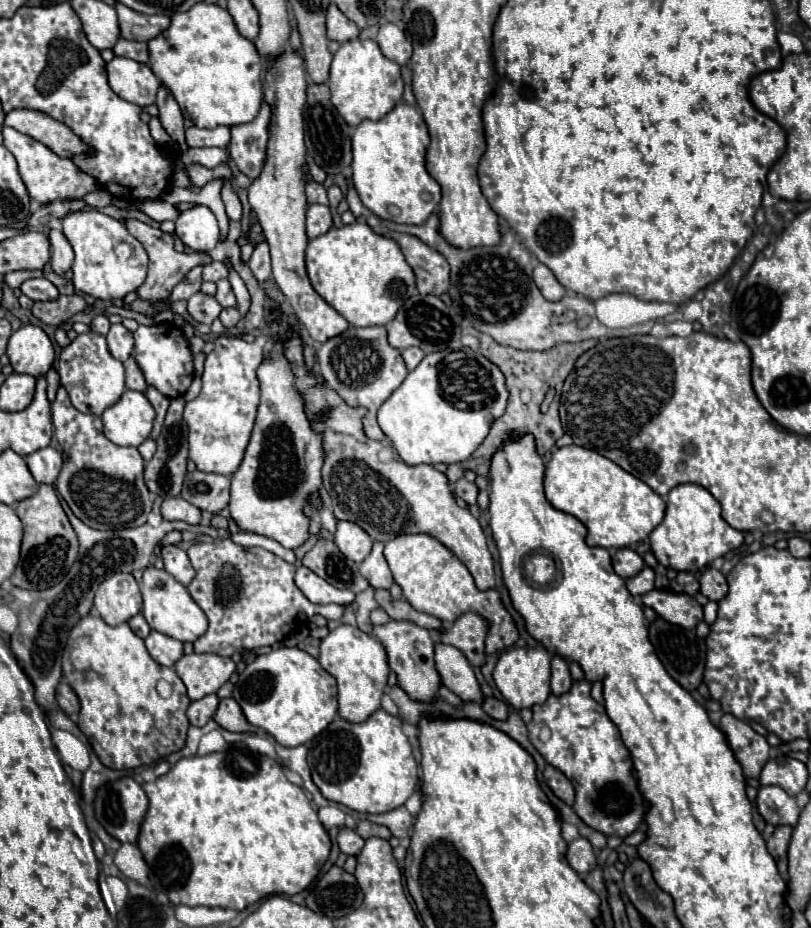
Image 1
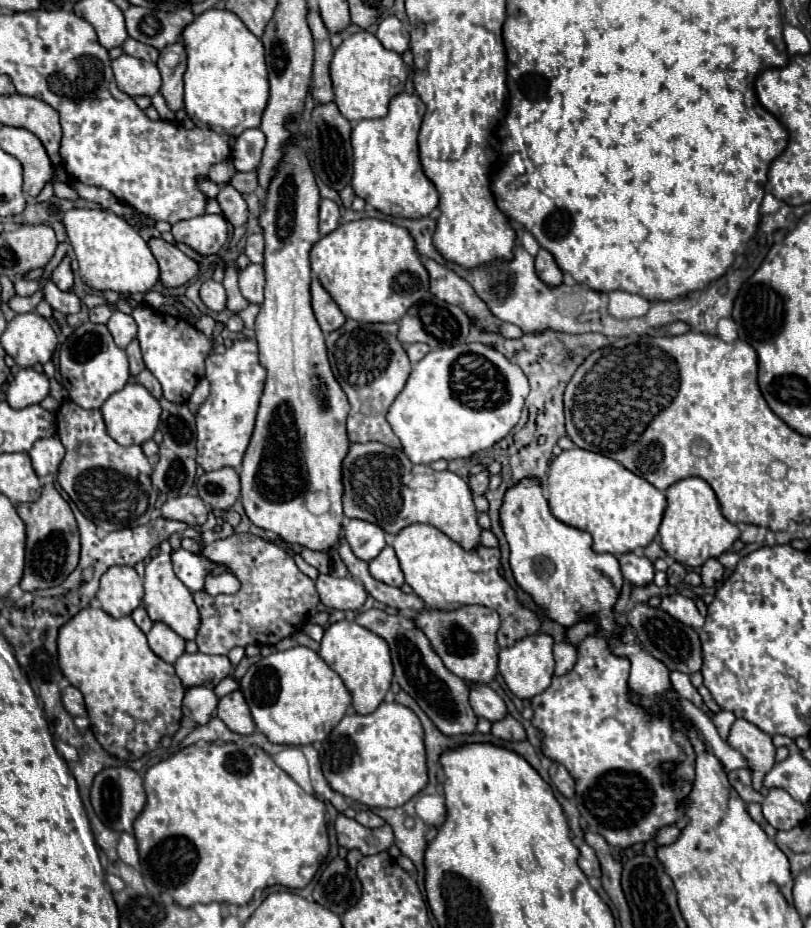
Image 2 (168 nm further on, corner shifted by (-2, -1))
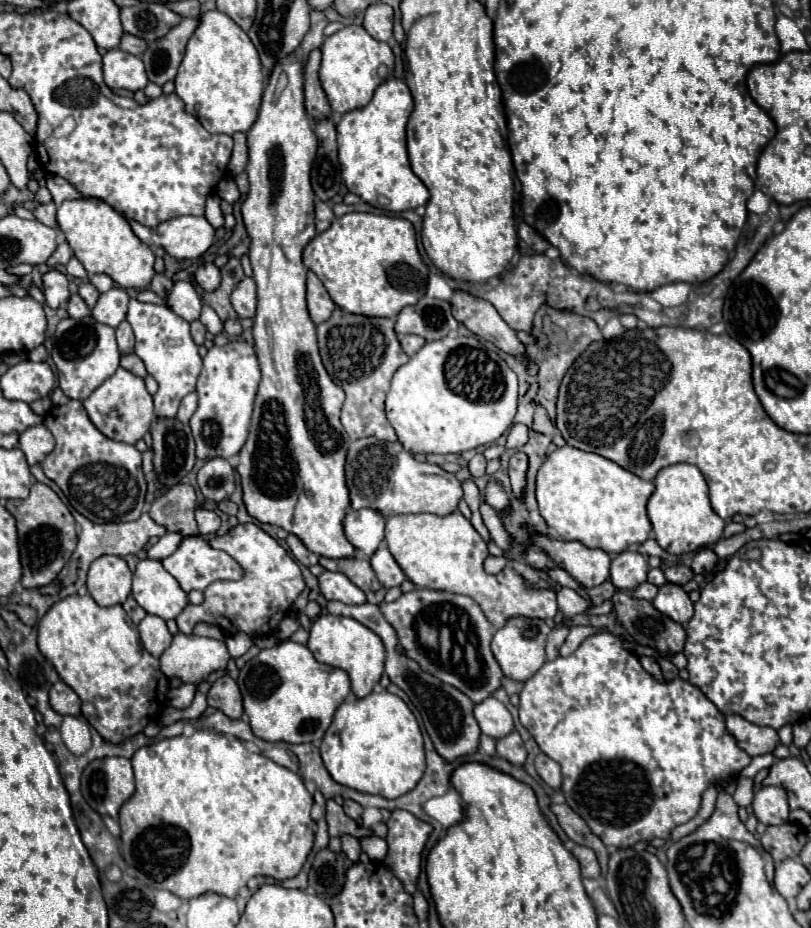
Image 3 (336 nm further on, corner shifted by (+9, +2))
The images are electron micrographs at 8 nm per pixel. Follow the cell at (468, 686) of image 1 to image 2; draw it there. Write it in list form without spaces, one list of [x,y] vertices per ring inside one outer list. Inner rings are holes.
[[[473,685],[469,687],[471,695],[471,707],[477,713],[477,717],[483,717],[491,723],[501,721],[507,715],[507,707],[503,703],[503,699],[489,687],[489,685]]]

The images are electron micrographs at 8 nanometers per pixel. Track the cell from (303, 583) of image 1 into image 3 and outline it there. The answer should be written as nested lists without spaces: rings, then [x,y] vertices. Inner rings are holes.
[[[324,570],[318,576],[318,588],[320,588],[320,592],[324,594],[326,600],[340,600],[344,604],[364,604],[366,602],[364,592],[358,586],[354,586],[340,572]]]

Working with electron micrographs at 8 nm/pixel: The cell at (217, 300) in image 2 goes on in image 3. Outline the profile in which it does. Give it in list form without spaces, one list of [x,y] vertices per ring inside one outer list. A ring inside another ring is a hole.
[[[202,264],[194,278],[206,292],[214,292],[220,286],[220,270],[214,264]]]

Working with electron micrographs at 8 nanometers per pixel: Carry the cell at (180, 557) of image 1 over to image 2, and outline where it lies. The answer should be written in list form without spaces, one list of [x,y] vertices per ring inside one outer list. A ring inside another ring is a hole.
[[[185,549],[175,551],[171,555],[171,561],[173,561],[175,575],[183,581],[183,585],[187,589],[191,589],[191,593],[205,589],[205,577],[207,575],[229,573],[229,569],[225,565],[215,565],[213,561],[203,557],[203,553],[191,553]]]

